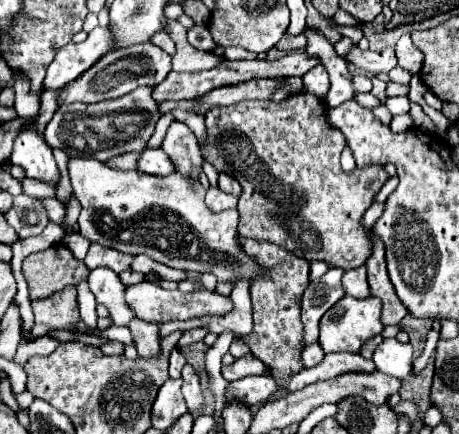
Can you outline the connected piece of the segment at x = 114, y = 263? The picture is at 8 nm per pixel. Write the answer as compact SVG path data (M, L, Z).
M91 244L87 256L85 256L85 264L93 270L97 266L107 266L113 272L123 272L129 268L133 256L123 256L121 252L115 252L111 248L99 248L99 244Z

